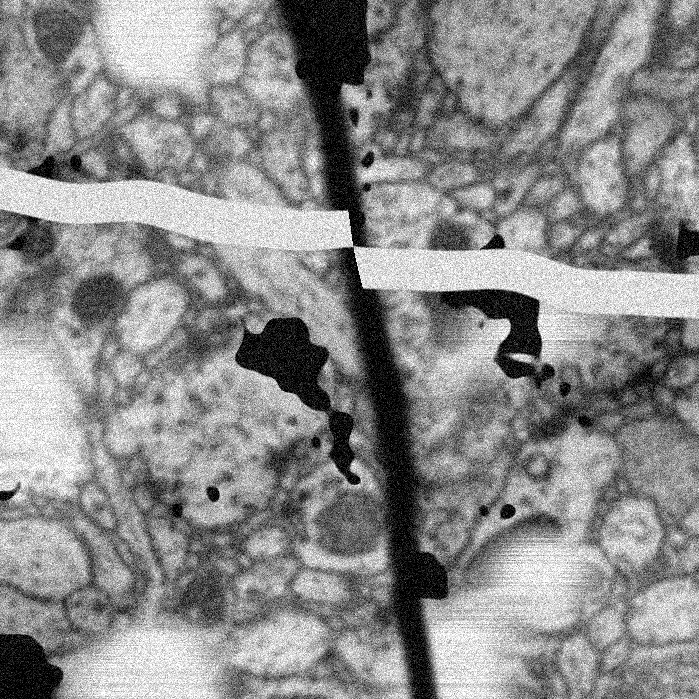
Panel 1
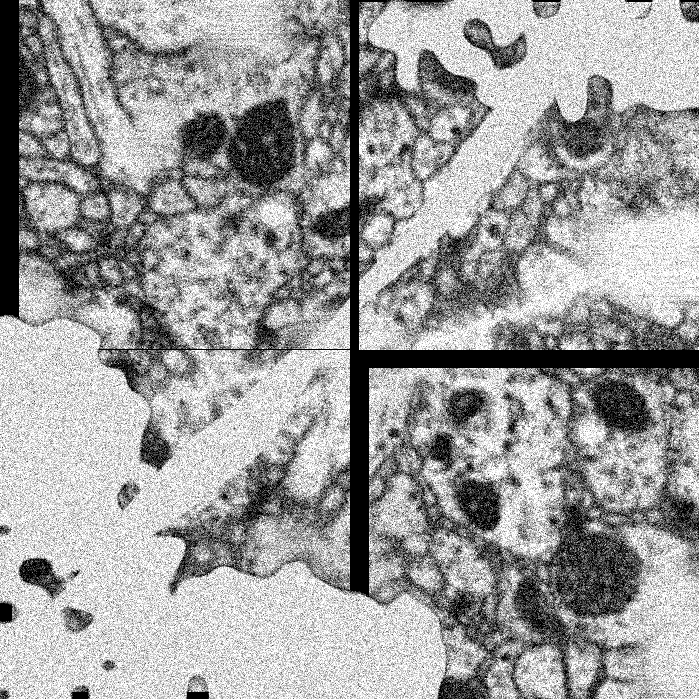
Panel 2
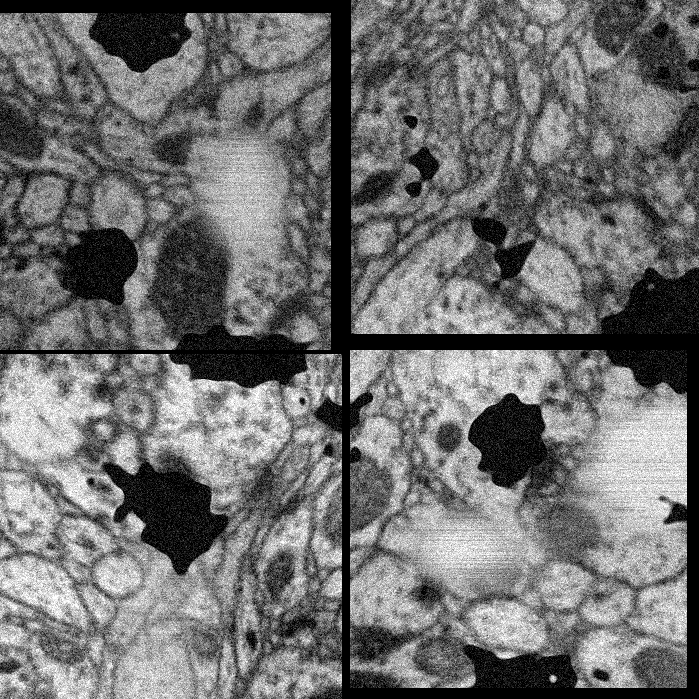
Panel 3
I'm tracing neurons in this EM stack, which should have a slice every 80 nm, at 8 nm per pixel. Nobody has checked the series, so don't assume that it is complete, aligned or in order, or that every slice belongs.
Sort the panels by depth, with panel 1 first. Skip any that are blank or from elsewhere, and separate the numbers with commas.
1, 3, 2

